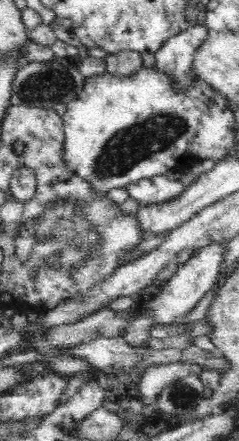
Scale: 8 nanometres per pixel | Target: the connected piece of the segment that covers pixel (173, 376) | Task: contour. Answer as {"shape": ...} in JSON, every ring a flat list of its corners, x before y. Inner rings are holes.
{"shape":[[174,362,146,368,142,372,138,385,140,403,144,406,154,405,160,394,166,387,173,384,173,381,180,380,190,374,199,376,203,370,202,367,188,362]]}

